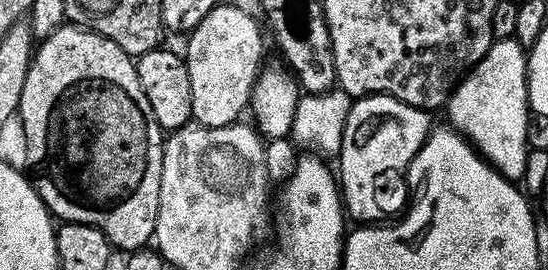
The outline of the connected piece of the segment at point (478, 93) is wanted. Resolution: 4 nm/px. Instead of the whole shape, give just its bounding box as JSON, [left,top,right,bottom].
[447,39,528,181]

